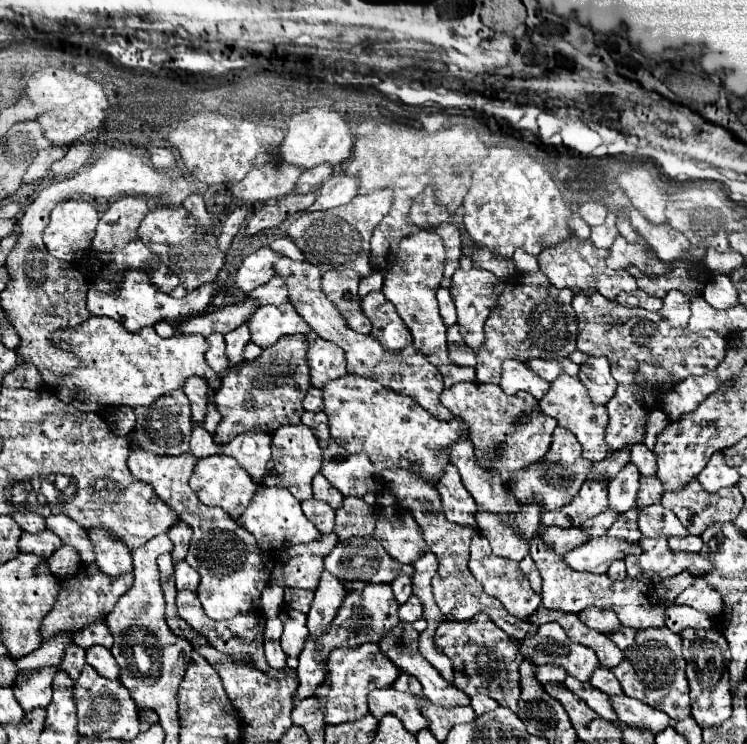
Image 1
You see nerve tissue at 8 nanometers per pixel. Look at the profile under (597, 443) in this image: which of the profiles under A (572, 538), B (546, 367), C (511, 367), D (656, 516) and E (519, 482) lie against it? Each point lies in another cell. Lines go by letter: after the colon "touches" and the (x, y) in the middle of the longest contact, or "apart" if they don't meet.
A: apart
B: touches (564, 373)
C: touches (546, 392)
D: apart
E: touches (576, 441)

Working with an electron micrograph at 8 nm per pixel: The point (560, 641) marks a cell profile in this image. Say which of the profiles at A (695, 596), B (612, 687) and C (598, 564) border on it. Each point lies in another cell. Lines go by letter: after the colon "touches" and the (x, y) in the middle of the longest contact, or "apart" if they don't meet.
A: apart
B: touches (593, 672)
C: apart

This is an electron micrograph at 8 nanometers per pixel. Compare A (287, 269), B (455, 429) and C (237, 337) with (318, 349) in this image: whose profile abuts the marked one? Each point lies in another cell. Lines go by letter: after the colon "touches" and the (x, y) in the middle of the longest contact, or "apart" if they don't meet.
A: touches (336, 345)
B: touches (333, 380)
C: apart

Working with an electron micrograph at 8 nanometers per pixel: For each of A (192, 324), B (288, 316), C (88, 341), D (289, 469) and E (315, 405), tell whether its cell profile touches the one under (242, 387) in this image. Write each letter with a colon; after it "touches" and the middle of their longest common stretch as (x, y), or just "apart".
A: apart
B: touches (282, 336)
C: touches (221, 384)
D: touches (284, 426)
E: touches (303, 398)

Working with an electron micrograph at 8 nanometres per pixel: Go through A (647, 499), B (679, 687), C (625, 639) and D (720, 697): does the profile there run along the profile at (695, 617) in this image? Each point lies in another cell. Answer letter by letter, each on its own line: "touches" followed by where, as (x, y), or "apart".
A: apart
B: touches (671, 630)
C: apart
D: touches (696, 628)

